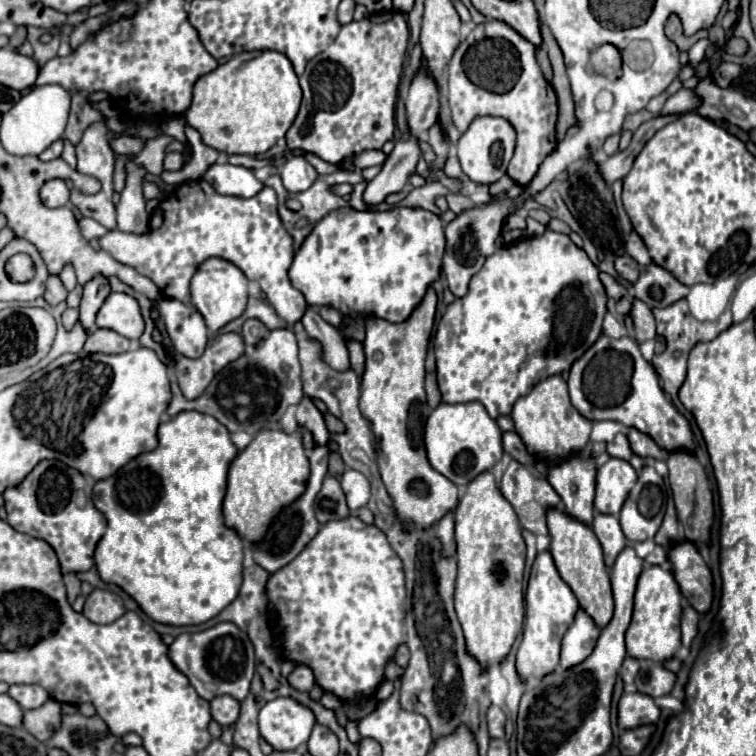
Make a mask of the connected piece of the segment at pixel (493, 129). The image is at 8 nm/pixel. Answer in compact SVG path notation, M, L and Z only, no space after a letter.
M479 116L473 120L469 130L461 134L457 142L457 156L469 180L473 180L475 184L489 186L507 172L507 164L513 156L513 148L515 148L515 130L507 120L493 116Z

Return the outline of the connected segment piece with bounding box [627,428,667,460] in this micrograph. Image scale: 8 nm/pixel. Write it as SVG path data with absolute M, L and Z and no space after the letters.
M631 428L627 438L629 438L629 444L631 444L631 450L637 456L641 456L641 458L655 458L655 460L667 460L667 452L661 450L647 434Z

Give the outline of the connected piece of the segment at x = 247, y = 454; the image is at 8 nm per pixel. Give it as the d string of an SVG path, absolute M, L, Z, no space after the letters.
M301 428L291 434L283 430L259 430L253 442L229 466L229 484L223 500L225 524L247 542L259 544L267 536L267 528L275 522L275 516L305 492L307 478L309 460L305 456Z

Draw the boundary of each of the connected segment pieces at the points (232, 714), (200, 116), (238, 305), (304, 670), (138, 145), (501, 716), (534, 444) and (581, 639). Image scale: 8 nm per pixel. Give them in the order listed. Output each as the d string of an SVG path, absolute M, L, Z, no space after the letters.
M215 696L215 700L211 700L211 716L223 726L233 724L239 716L239 702L231 696Z
M275 50L241 52L195 82L193 102L183 118L187 126L201 134L207 146L219 152L263 154L293 124L301 96L299 78L287 56Z
M207 258L191 278L191 304L203 316L207 328L217 332L231 320L239 318L247 306L247 278L245 274L223 258Z
M299 664L299 666L293 670L293 674L289 676L289 684L291 684L293 688L297 688L297 690L311 690L313 682L315 682L315 676L313 676L311 668L305 666L305 664Z
M121 136L121 138L111 142L111 148L115 150L115 154L121 154L121 156L137 154L137 152L141 152L145 148L145 140L133 138L133 136Z
M491 706L487 712L487 726L491 738L505 738L505 712L499 706Z
M549 376L547 380L539 382L531 394L521 396L511 412L515 432L521 436L527 452L533 458L543 460L545 464L561 464L569 460L573 454L581 452L589 444L589 434L593 422L583 418L571 404L567 382L561 376Z
M579 610L575 616L575 622L569 626L565 638L563 638L563 648L561 648L561 668L573 668L575 664L581 664L595 648L597 636L601 630L595 626L595 622Z

